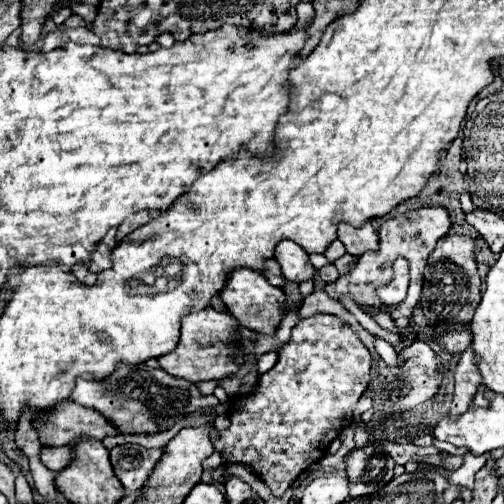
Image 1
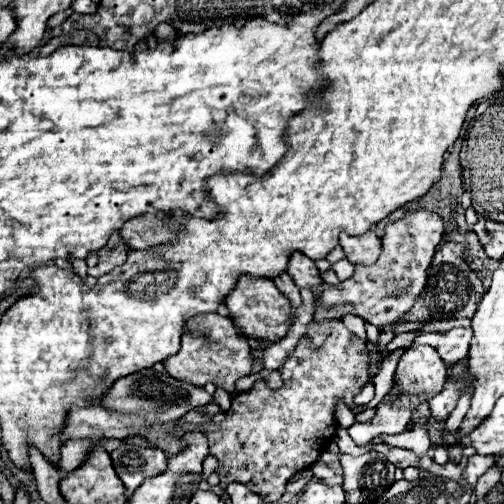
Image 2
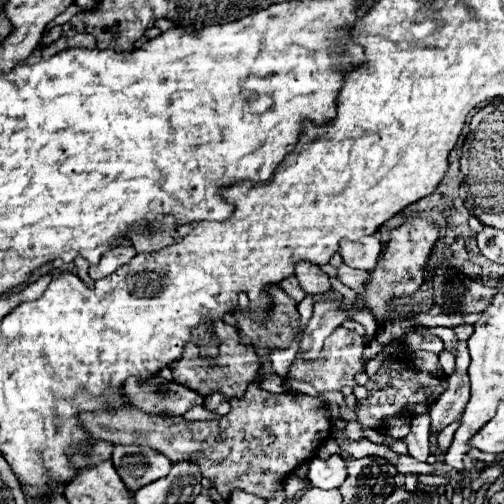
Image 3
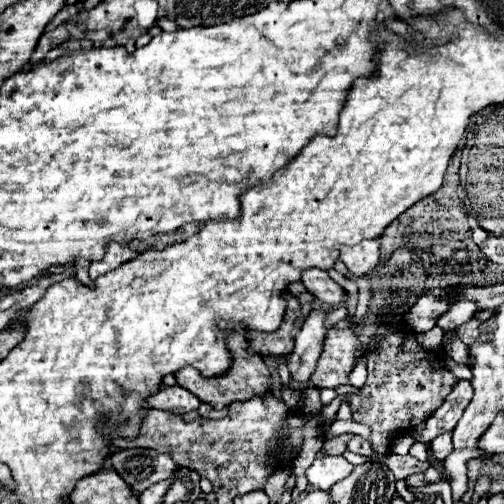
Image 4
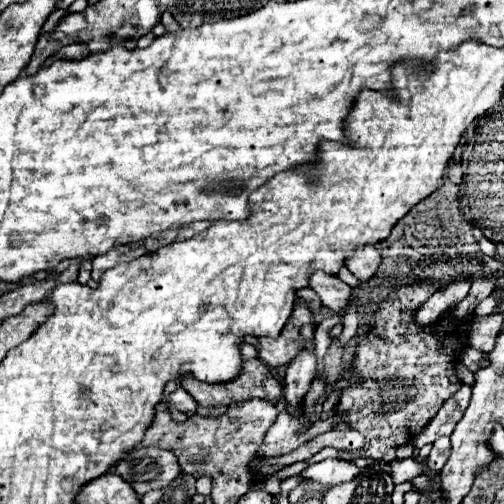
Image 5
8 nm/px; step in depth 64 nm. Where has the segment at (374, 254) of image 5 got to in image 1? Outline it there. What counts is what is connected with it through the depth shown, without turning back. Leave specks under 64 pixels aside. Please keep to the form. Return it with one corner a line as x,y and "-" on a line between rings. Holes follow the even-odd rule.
368,222
358,228
350,224
338,224
338,240
346,246
346,252
352,256
360,256
368,250
378,248
378,234

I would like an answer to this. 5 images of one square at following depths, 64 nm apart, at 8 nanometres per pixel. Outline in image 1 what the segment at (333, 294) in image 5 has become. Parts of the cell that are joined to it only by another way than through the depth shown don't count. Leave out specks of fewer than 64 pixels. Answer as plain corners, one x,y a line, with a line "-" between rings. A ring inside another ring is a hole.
280,240
280,244
276,244
274,250
274,258
278,260
282,274
286,280
290,282
302,282
308,278
314,278
314,266
308,260
308,254
302,246
298,246
292,240

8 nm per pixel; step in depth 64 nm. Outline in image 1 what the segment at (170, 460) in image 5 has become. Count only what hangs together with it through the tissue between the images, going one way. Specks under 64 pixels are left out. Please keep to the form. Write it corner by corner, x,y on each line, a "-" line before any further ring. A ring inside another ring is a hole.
122,444
110,450
114,474
126,492
134,492
146,484
160,456
162,450
148,450
138,444

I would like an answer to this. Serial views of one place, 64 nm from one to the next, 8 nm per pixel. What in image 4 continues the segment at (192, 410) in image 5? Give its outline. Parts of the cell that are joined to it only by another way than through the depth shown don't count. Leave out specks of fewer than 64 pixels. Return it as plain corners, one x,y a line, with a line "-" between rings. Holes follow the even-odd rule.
160,384
160,390
146,400
148,408
158,408
158,410
168,410
174,414
186,414
190,410
196,410
200,406
198,396
188,392
182,386
166,386

